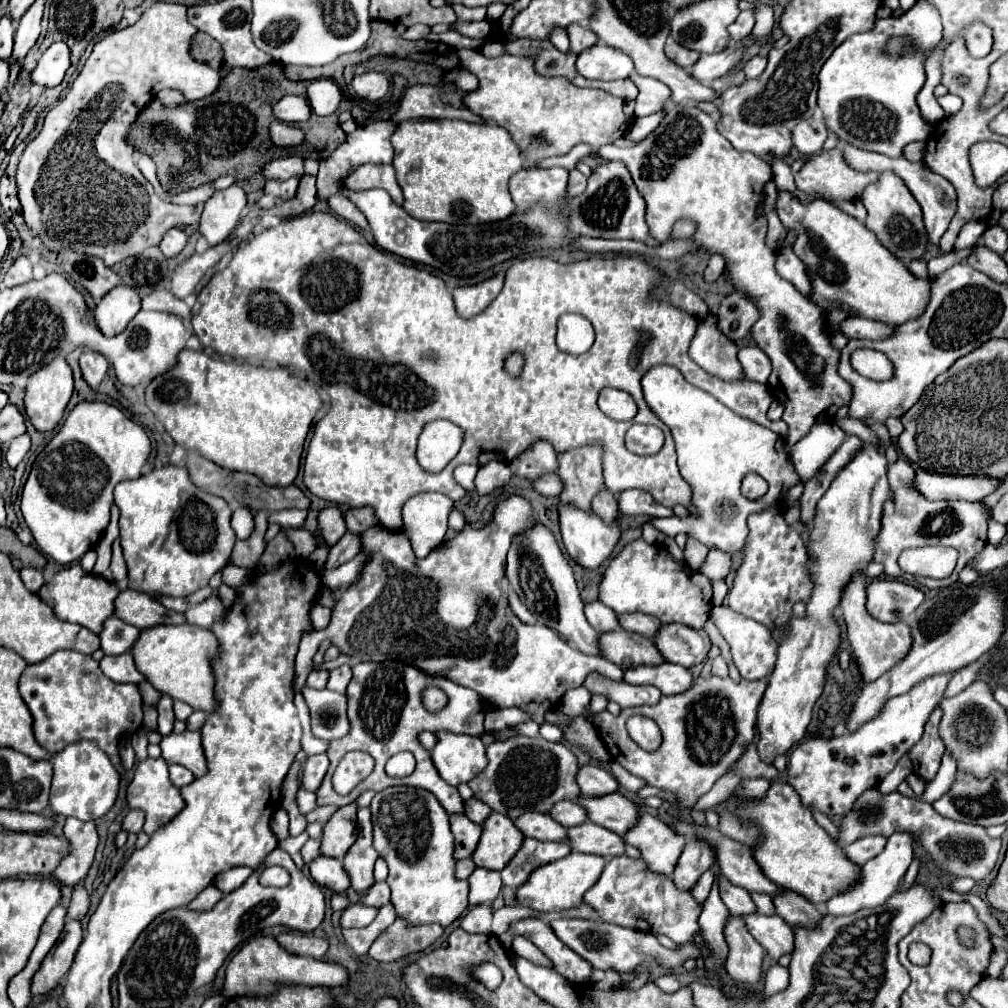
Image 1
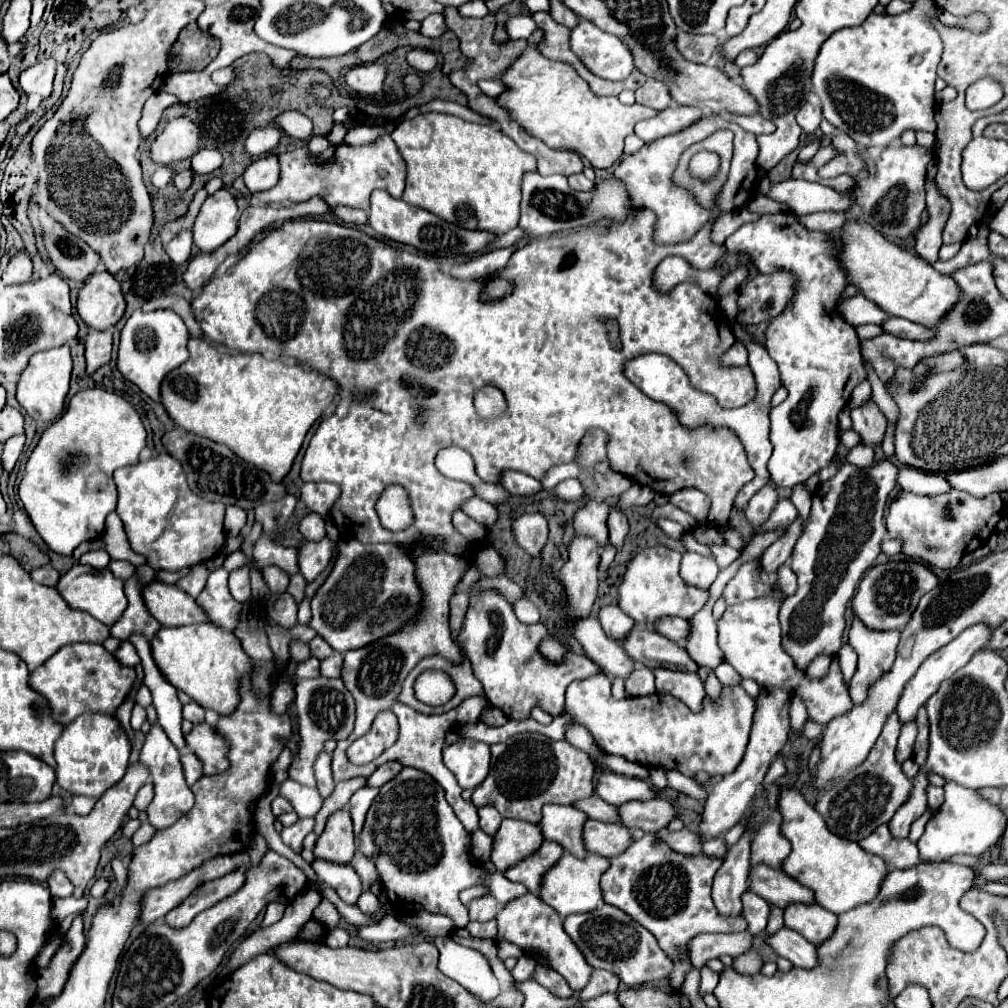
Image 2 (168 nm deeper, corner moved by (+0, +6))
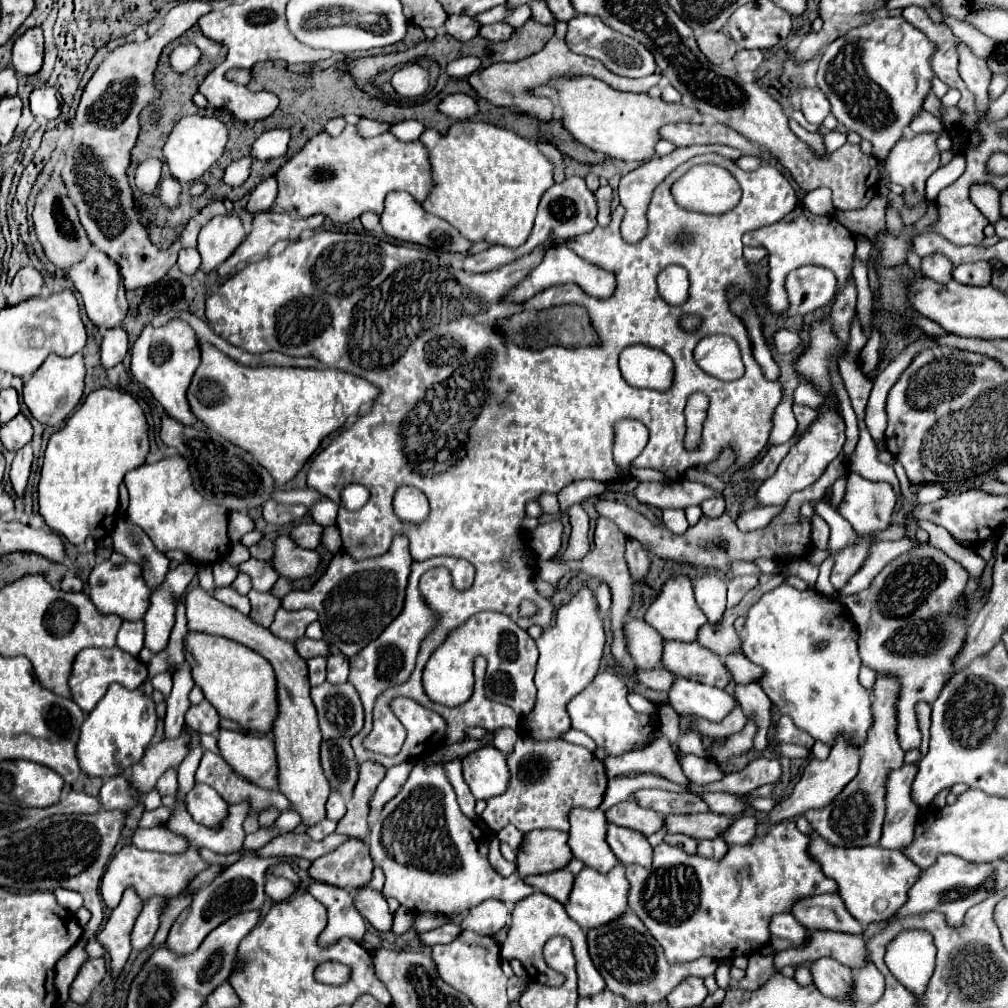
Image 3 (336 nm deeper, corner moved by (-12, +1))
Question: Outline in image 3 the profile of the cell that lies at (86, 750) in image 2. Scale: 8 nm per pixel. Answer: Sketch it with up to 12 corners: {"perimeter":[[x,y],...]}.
{"perimeter":[[112,683],[88,713],[84,775],[128,771],[156,733],[156,703]]}

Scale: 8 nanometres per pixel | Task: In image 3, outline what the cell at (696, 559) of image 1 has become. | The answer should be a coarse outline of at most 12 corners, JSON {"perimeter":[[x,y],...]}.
{"perimeter":[[704,575],[694,585],[708,623],[726,611],[726,581]]}

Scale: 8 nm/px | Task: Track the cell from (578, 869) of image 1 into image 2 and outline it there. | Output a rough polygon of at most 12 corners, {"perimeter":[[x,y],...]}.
{"perimeter":[[570,852],[542,876],[540,898],[562,918],[602,904],[608,858]]}

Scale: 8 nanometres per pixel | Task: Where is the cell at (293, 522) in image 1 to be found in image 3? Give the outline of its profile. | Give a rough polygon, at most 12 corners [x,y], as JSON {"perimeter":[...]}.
{"perimeter":[[238,573],[230,587],[246,595],[252,589],[250,577]]}

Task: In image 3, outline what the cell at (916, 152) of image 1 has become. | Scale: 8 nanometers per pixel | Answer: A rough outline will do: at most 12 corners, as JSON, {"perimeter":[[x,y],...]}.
{"perimeter":[[918,111],[910,129],[914,133],[942,131],[942,123],[928,111]]}

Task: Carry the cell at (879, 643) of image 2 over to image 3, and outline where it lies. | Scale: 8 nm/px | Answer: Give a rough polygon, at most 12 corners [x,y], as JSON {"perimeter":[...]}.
{"perimeter":[[878,675],[860,769],[806,813],[836,847],[878,845],[884,777],[904,763],[894,677]]}

